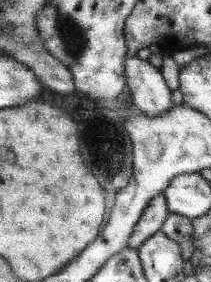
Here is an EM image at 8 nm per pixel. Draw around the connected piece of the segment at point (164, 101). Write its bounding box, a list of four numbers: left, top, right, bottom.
[125,56,171,115]

